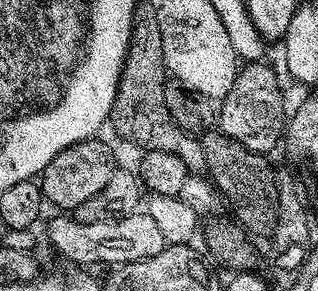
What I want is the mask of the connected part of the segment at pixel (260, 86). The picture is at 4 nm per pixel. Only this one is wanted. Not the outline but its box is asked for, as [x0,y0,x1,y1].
[217,64,284,155]

